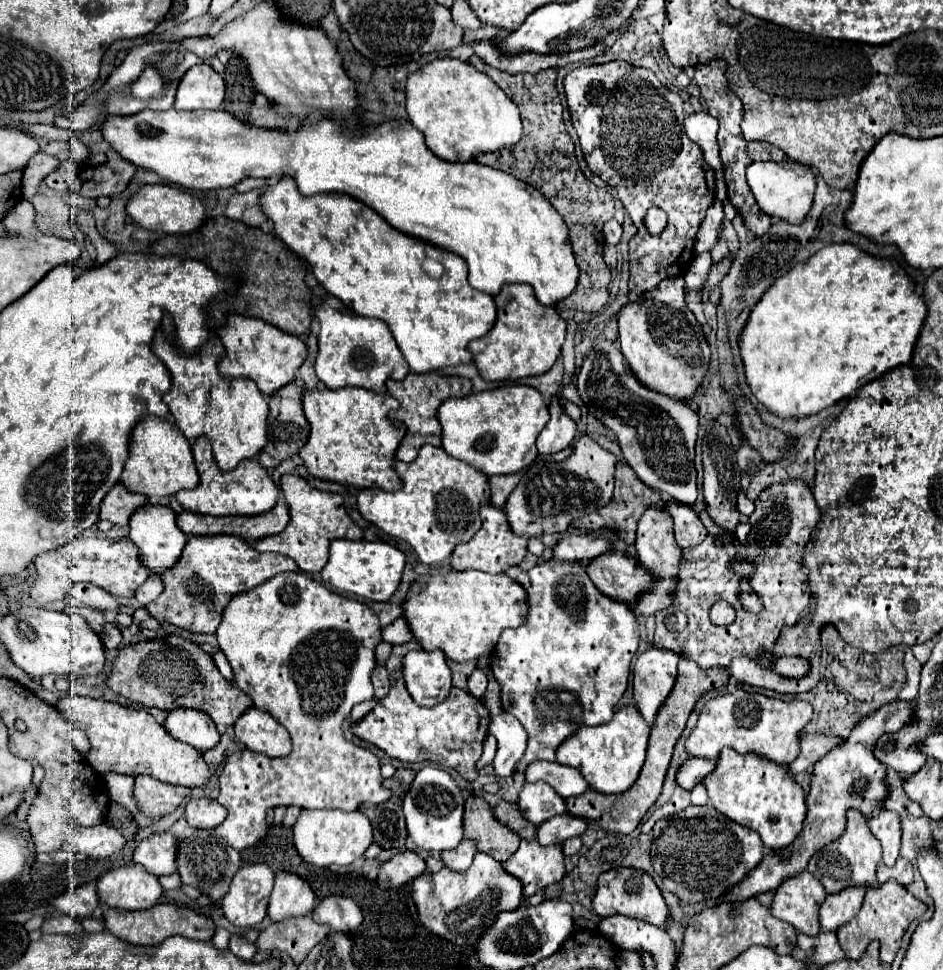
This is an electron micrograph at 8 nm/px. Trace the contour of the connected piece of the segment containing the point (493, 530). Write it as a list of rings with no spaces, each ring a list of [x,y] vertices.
[[[486,503],[480,509],[480,517],[482,517],[482,527],[478,529],[478,533],[468,543],[456,545],[456,549],[452,553],[452,567],[456,571],[480,569],[480,571],[486,571],[486,573],[504,573],[508,567],[518,565],[526,555],[528,537],[516,535],[510,529],[510,523],[506,519],[504,509],[498,509],[492,503]]]

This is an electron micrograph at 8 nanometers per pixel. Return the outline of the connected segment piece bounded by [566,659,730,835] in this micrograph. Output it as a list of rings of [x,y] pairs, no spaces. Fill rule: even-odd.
[[[680,659],[680,663],[678,663],[678,679],[674,683],[672,695],[668,695],[668,699],[664,701],[664,705],[656,713],[656,721],[654,721],[654,725],[650,729],[650,741],[648,741],[646,761],[644,761],[644,767],[642,767],[636,783],[628,791],[624,791],[622,795],[602,795],[602,793],[596,793],[596,799],[588,801],[588,793],[586,793],[586,795],[576,795],[572,799],[566,799],[568,813],[584,817],[584,819],[594,819],[606,831],[620,833],[620,835],[630,835],[638,827],[638,823],[642,821],[642,817],[646,815],[646,811],[654,805],[654,801],[660,795],[662,781],[664,781],[666,769],[670,765],[674,745],[676,745],[680,733],[686,727],[686,719],[688,719],[694,703],[706,691],[723,690],[728,684],[729,677],[725,669],[712,668],[702,670],[696,662],[690,661],[690,659]]]

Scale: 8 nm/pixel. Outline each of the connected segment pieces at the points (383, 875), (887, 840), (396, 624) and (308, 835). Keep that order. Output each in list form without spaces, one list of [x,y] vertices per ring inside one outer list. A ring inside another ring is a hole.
[[[402,851],[402,853],[396,853],[390,861],[380,865],[378,883],[384,887],[390,887],[390,885],[398,887],[422,875],[424,871],[426,871],[426,861],[418,853]]]
[[[878,811],[868,819],[868,827],[882,843],[882,861],[890,867],[898,859],[900,851],[900,817],[892,811]]]
[[[398,617],[388,627],[382,629],[382,641],[390,645],[402,645],[412,639],[412,633],[408,631],[408,623],[404,623],[404,617]]]
[[[302,809],[300,817],[296,819],[294,827],[294,845],[300,857],[316,867],[330,867],[330,865],[350,865],[358,857],[364,855],[368,845],[372,843],[372,825],[368,817],[360,811],[310,811]]]

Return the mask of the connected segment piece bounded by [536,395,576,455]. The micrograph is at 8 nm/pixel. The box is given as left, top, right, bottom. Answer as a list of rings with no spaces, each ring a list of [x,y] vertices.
[[[560,395],[552,397],[548,411],[550,411],[550,421],[544,427],[544,431],[540,433],[538,443],[536,443],[538,453],[544,453],[544,455],[566,449],[576,437],[576,423],[566,415],[566,411],[560,403]]]

